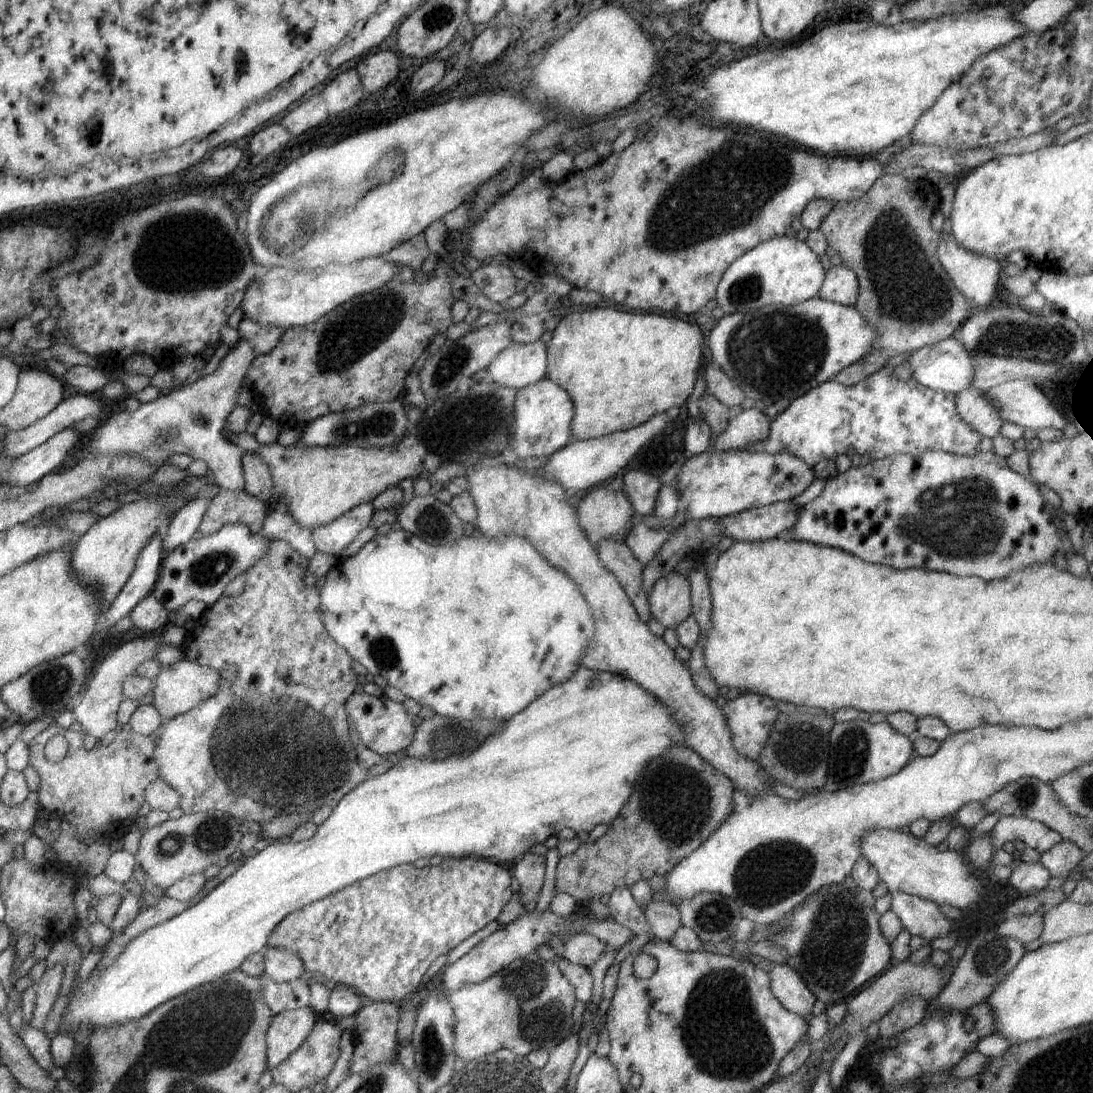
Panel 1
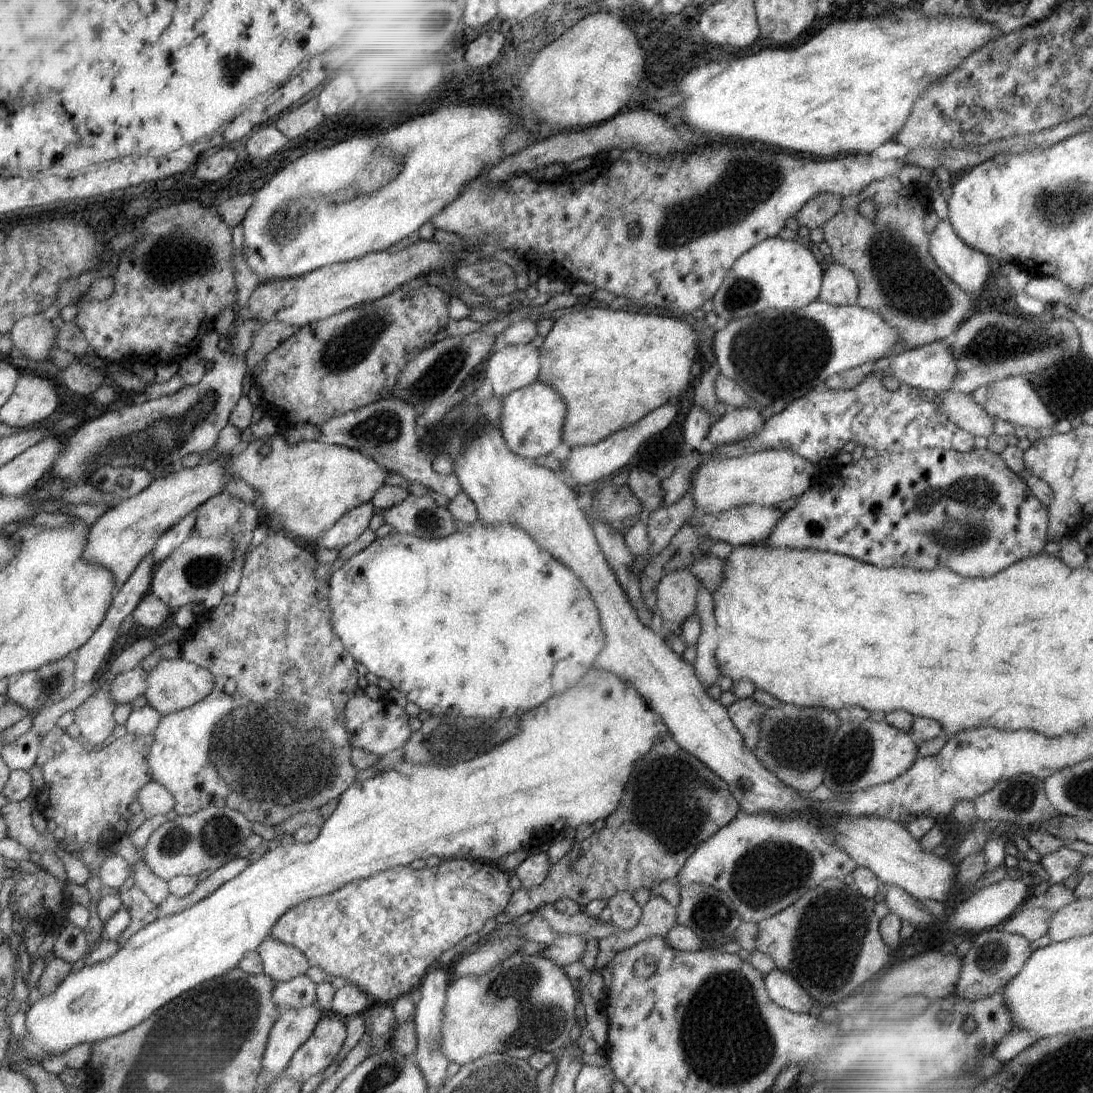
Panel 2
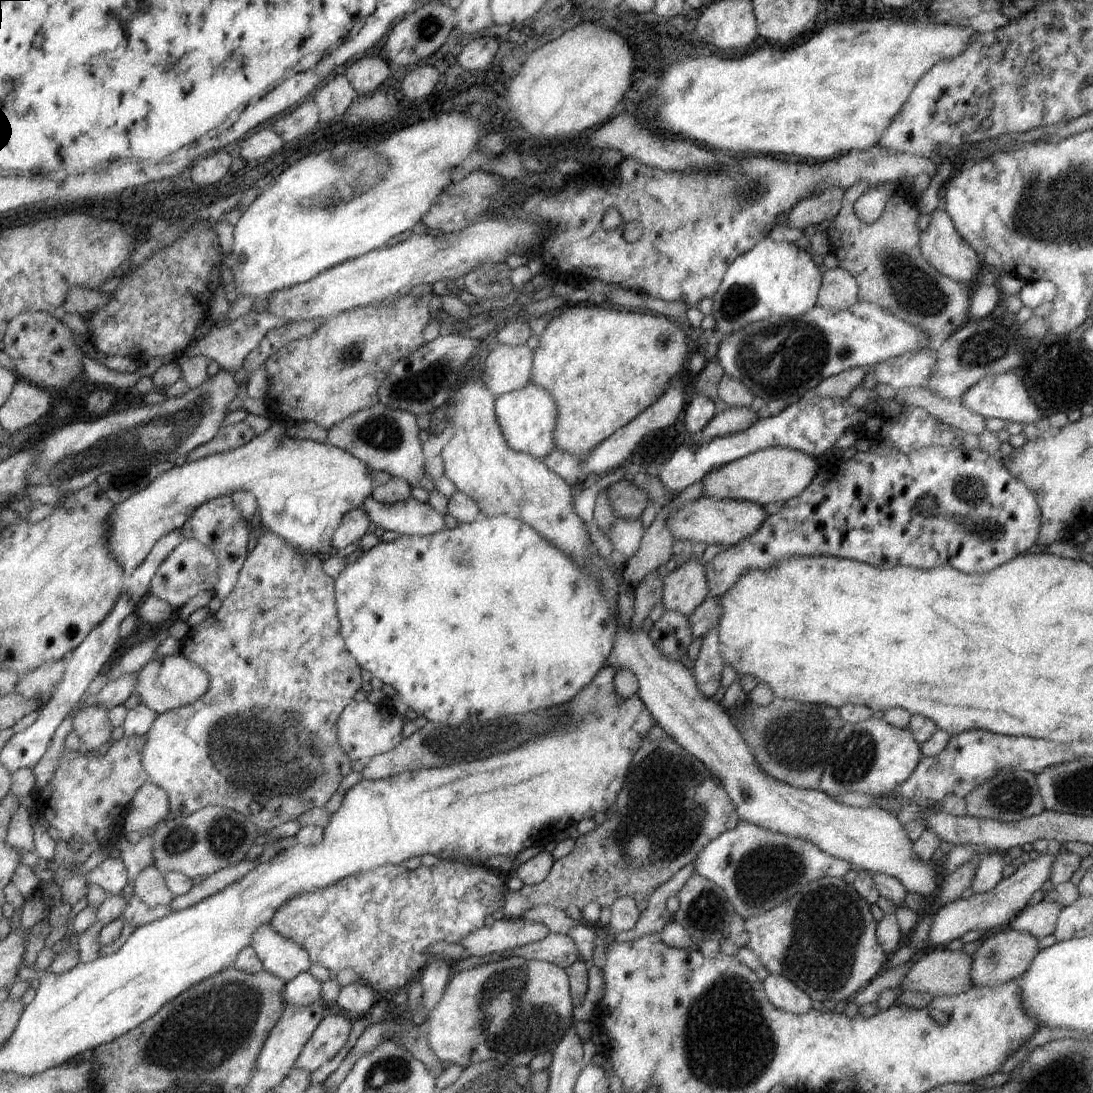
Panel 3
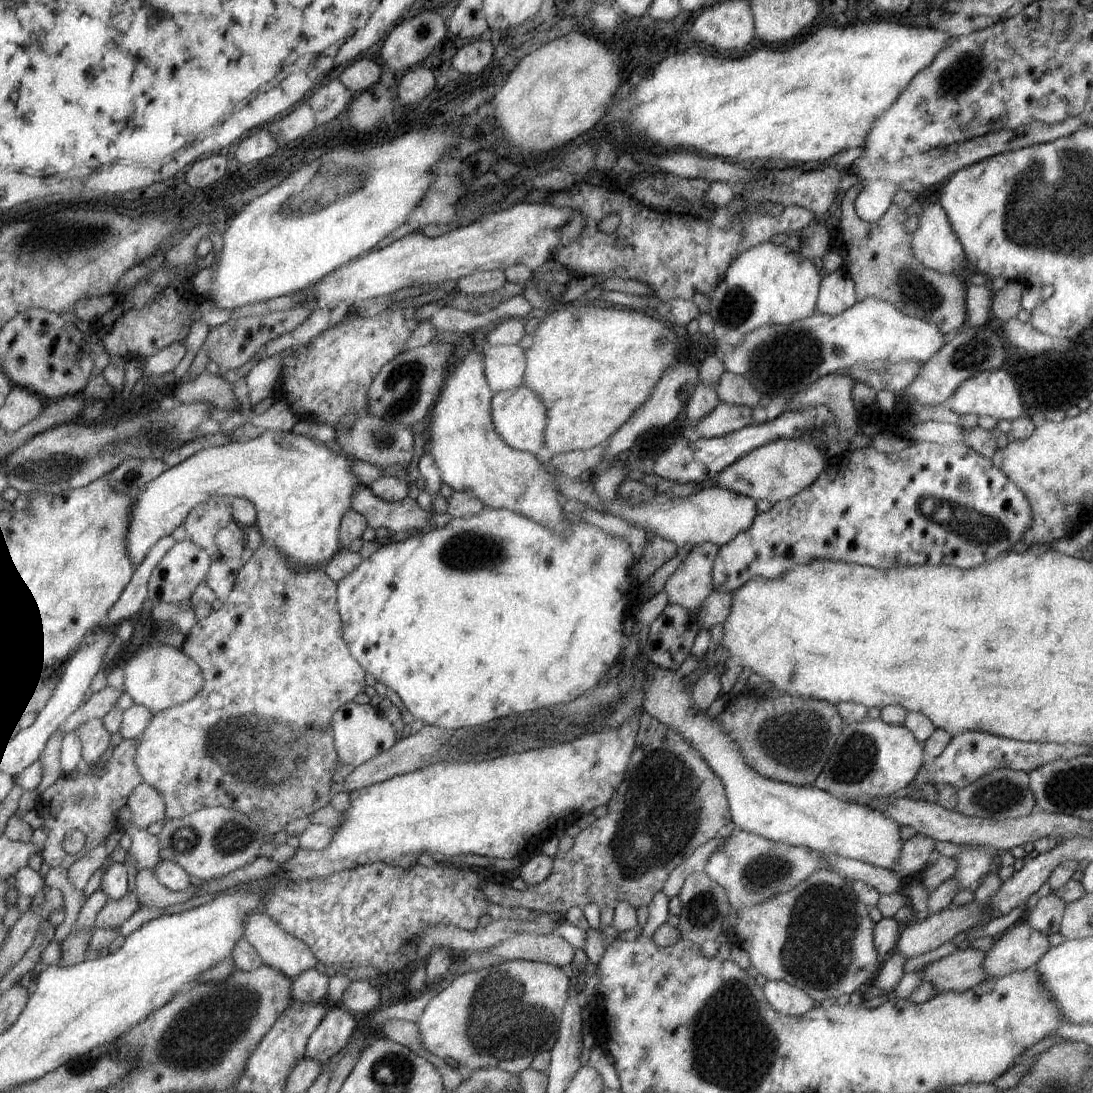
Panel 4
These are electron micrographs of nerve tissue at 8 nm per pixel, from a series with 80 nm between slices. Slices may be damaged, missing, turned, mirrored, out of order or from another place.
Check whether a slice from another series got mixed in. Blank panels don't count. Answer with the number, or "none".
none

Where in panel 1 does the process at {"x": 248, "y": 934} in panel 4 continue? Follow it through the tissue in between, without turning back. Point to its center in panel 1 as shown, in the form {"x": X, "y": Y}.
{"x": 283, "y": 966}

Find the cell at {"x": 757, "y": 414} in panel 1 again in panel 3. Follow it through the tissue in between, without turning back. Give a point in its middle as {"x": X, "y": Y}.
{"x": 732, "y": 420}

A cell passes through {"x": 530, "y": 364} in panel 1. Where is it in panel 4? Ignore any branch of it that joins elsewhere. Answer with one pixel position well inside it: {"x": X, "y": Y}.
{"x": 504, "y": 365}

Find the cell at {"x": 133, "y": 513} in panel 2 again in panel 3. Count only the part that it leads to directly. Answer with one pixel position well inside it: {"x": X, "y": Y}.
{"x": 304, "y": 488}

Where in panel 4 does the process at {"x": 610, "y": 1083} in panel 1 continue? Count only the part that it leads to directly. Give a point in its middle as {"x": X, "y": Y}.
{"x": 584, "y": 1092}

